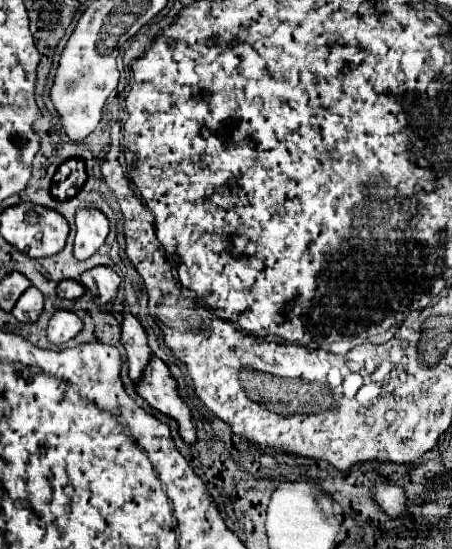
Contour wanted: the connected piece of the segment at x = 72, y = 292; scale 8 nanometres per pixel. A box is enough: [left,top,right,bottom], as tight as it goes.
[57,279,85,299]

